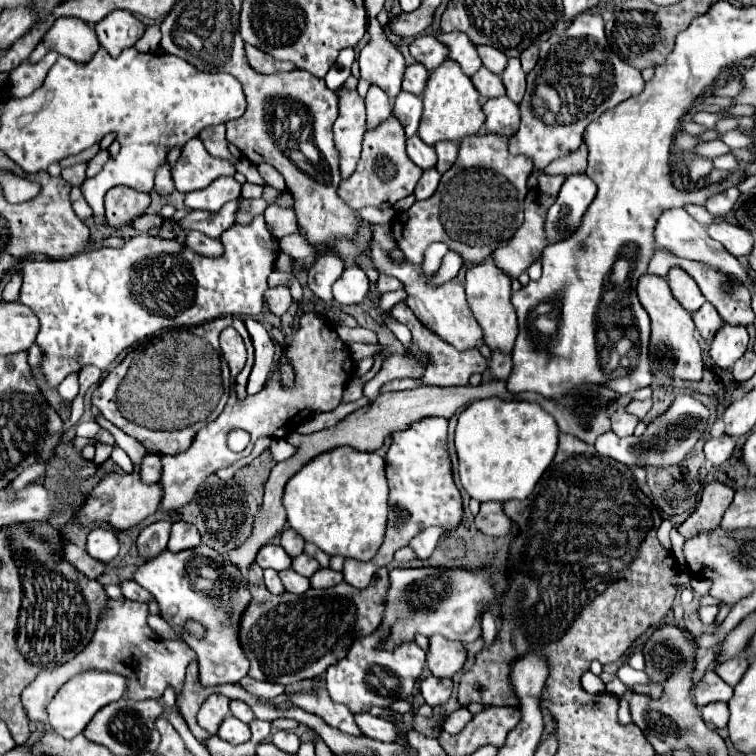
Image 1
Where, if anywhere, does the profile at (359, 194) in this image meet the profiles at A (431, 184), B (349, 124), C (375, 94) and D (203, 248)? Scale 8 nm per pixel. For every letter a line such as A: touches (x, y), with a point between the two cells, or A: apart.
A: touches (416, 182)
B: touches (358, 158)
C: touches (378, 124)
D: apart

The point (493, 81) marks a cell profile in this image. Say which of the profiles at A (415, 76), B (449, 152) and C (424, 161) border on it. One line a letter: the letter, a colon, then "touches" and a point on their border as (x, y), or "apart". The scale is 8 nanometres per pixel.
A: apart
B: apart
C: apart

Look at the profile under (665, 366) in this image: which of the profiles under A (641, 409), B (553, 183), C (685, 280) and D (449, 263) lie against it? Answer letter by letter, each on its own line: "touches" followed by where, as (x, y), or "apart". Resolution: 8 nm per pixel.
A: apart
B: apart
C: touches (675, 297)
D: apart

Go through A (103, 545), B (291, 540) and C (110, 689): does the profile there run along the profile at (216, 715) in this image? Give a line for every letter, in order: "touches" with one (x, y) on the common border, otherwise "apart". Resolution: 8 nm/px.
A: apart
B: apart
C: apart

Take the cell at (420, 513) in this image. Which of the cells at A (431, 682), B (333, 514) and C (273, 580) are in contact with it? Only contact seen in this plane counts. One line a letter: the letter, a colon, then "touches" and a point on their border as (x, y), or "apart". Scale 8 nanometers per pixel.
A: apart
B: touches (376, 550)
C: apart

